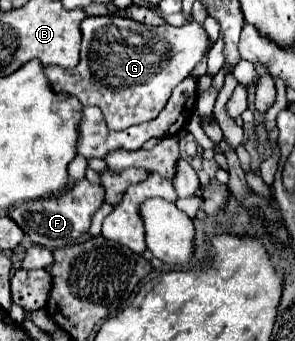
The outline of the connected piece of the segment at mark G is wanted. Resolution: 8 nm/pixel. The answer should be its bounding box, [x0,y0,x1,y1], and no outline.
[44,16,208,132]

